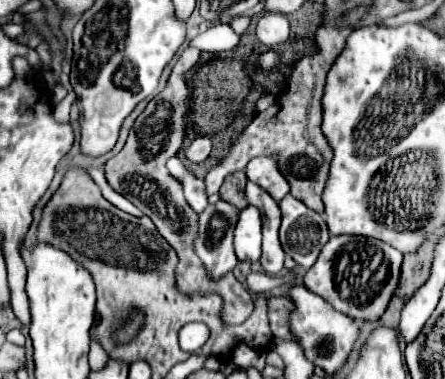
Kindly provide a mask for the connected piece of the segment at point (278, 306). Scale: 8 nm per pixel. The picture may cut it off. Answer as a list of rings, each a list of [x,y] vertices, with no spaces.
[[[283,296],[270,297],[268,306],[270,306],[270,328],[274,336],[296,342],[296,336],[292,336],[292,330],[290,330],[290,316],[294,312],[292,301]]]

